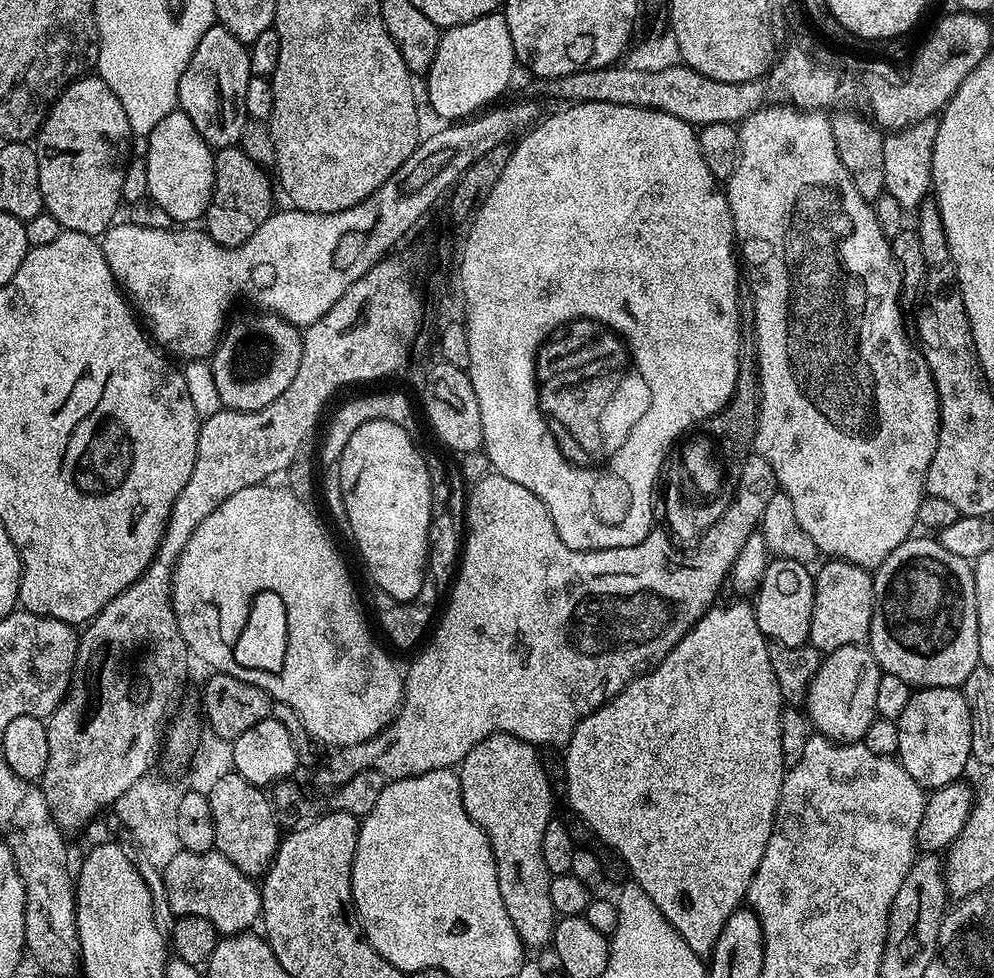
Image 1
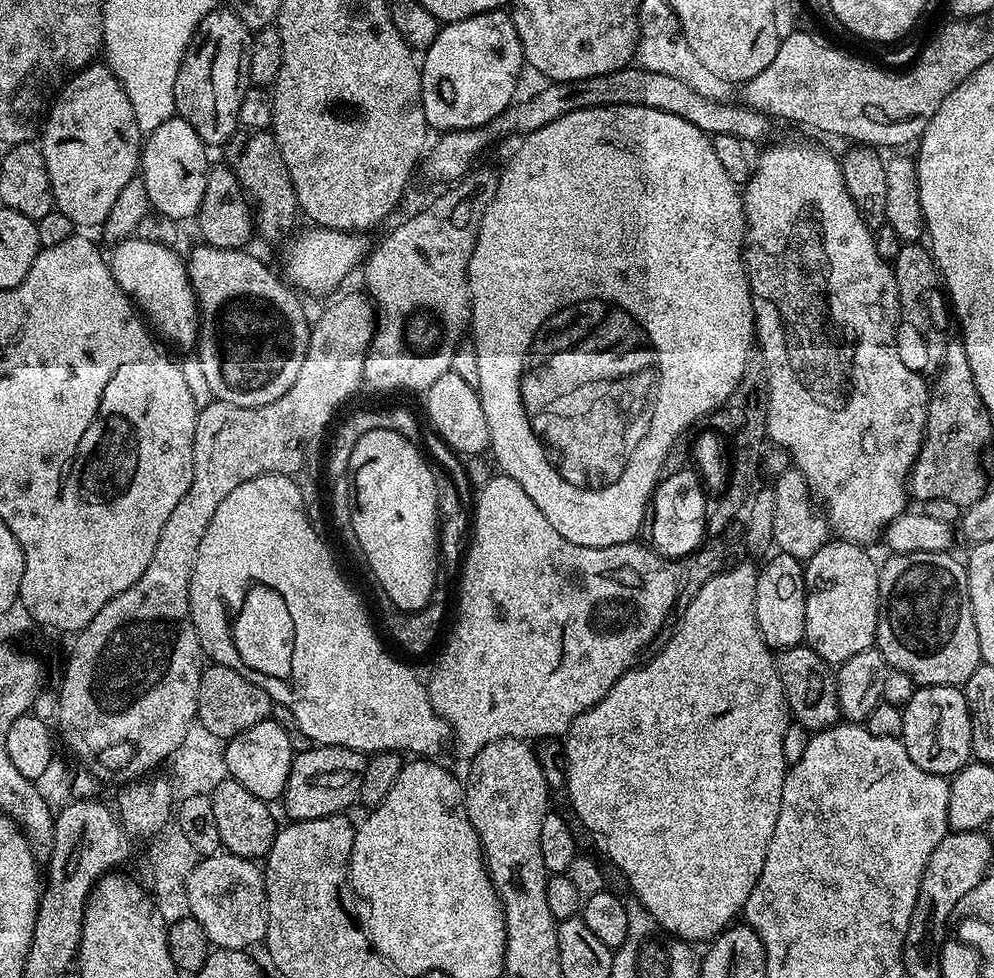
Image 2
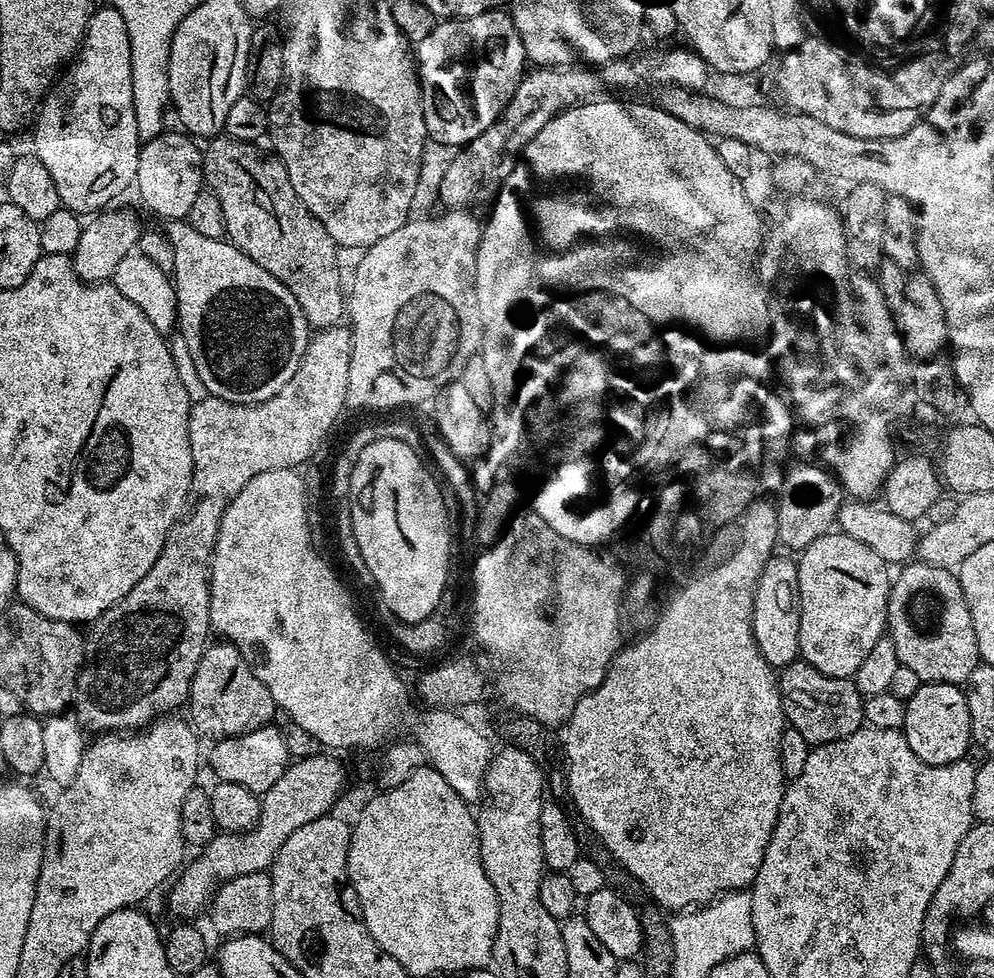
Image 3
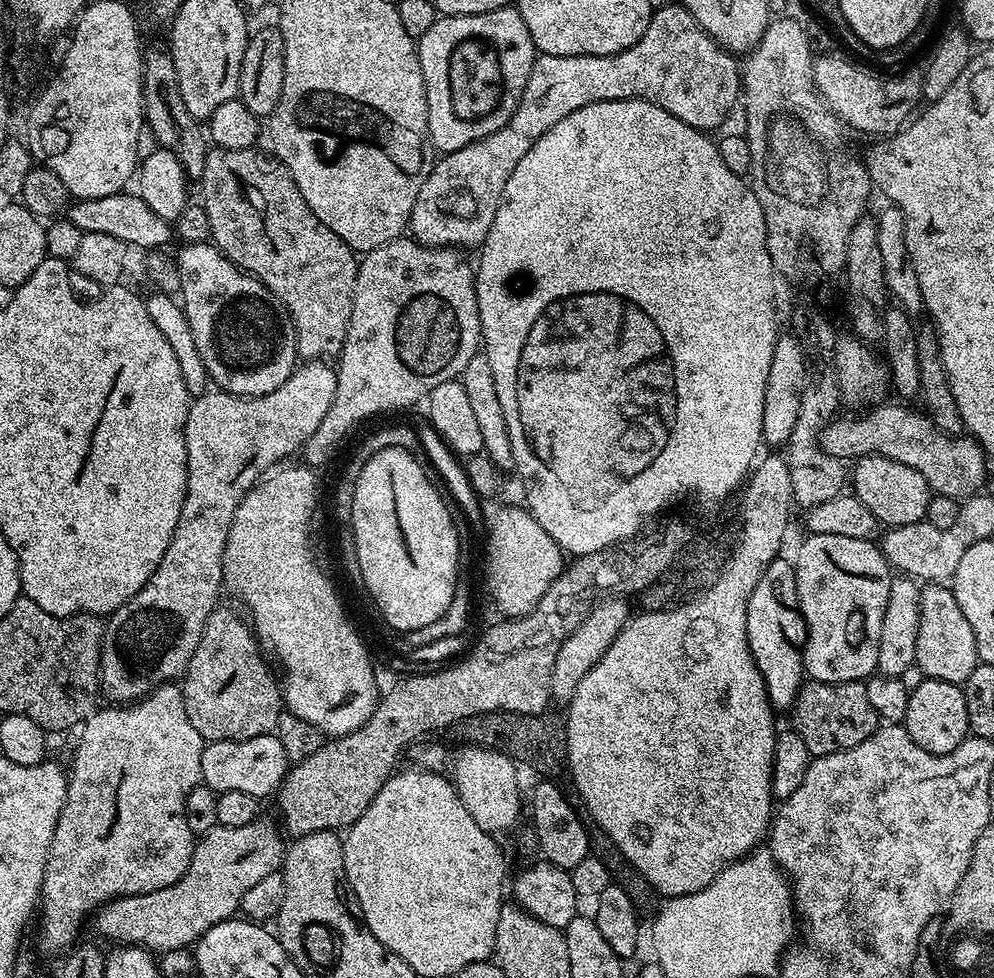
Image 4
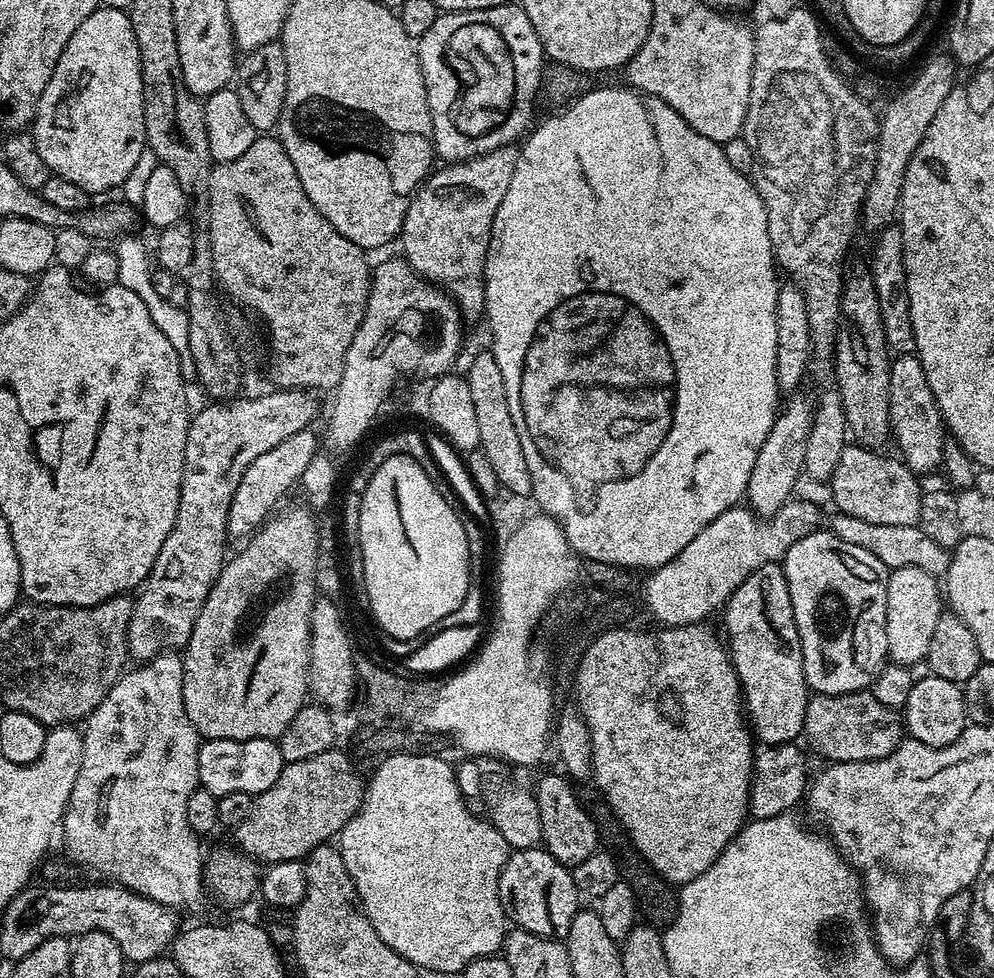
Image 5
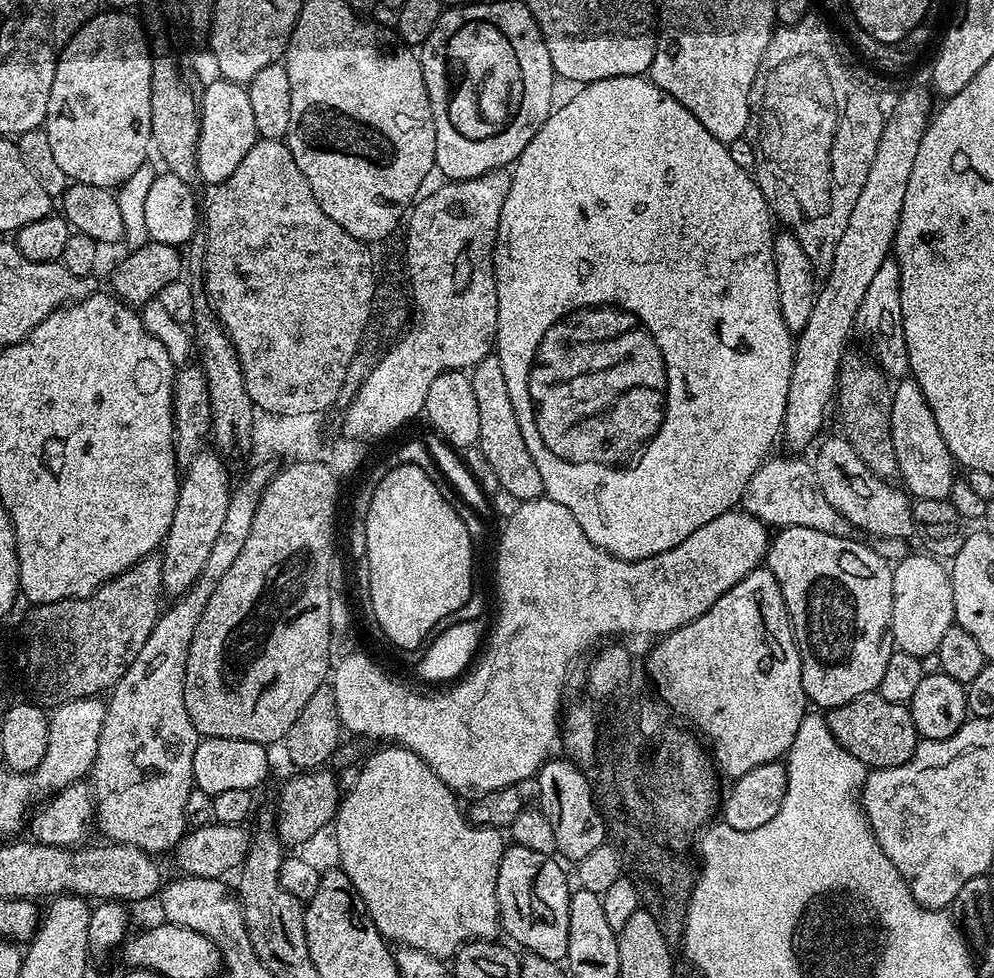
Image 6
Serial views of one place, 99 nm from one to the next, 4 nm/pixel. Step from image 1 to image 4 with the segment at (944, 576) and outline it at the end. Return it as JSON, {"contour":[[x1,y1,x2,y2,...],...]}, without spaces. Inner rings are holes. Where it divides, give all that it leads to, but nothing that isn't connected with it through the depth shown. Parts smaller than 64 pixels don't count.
{"contour":[[940,582,929,583,920,594,920,625,915,664,924,671,925,677,963,685,964,680,970,678,970,670,974,670,977,662,974,630,970,630,970,622,966,622,966,614,962,614,962,606,958,606,958,598,954,598,951,587]]}

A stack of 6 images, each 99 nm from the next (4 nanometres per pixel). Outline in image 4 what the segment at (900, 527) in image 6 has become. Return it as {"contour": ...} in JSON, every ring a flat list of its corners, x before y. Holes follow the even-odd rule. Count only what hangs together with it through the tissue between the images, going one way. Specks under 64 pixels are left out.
{"contour":[[877,455,862,456,854,466,856,469,850,472,851,491,881,525,918,524,927,517,930,491,922,474]]}

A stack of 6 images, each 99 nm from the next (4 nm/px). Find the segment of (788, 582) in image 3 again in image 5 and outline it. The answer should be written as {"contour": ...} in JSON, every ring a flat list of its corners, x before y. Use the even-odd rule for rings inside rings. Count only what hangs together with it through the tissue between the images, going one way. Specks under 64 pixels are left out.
{"contour":[[779,563,763,564,758,570,754,570,750,574,750,578,746,578,746,582,742,582,742,586,738,586,733,590,731,598,722,609,724,615,724,632,726,637,726,647,729,656,732,657,732,668,736,671,736,676,740,680,740,691,746,709,746,719,750,725,750,731,761,745,766,744,791,744,804,731,804,715,806,714,806,706,810,699,810,689,806,678,804,677,804,663,802,662,802,646,800,645,800,635,796,629,794,622,794,606,790,602,790,586,786,586,786,574,783,567]]}

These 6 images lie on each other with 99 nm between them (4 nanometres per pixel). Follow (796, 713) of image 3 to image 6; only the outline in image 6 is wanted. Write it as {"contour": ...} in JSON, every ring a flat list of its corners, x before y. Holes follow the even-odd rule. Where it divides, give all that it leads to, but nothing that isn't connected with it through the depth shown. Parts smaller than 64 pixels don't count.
{"contour":[[879,691,867,692,831,709,826,719,830,734,834,734,836,741,869,769,902,766,902,762,912,757,918,743,911,707,898,702,886,702]]}

